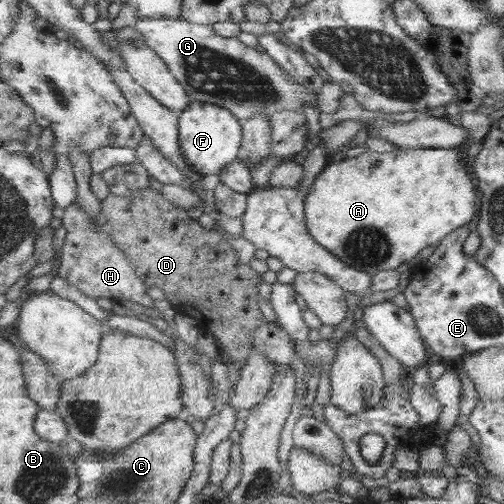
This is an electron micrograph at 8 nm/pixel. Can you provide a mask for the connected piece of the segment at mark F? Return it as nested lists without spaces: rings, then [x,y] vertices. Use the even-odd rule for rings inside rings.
[[[195,100],[179,113],[179,120],[182,156],[195,171],[203,176],[219,177],[230,163],[235,163],[235,160],[241,158],[243,126],[242,122],[229,110]]]

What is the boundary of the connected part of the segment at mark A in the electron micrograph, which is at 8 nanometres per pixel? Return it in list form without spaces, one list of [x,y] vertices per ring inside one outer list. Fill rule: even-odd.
[[[419,148],[401,149],[395,150],[394,152],[366,152],[361,156],[345,158],[339,163],[331,164],[331,166],[327,166],[325,170],[323,170],[323,173],[319,174],[315,180],[315,184],[313,184],[313,188],[311,188],[309,194],[307,194],[306,215],[307,225],[311,235],[315,240],[319,241],[319,244],[322,244],[323,247],[335,253],[335,256],[346,261],[346,263],[350,264],[353,268],[363,269],[365,272],[369,272],[372,276],[381,270],[395,270],[395,268],[399,268],[401,264],[411,265],[413,258],[415,258],[421,250],[425,250],[427,246],[433,246],[433,244],[437,245],[454,231],[466,227],[471,220],[475,220],[475,216],[477,216],[477,198],[479,191],[477,190],[477,184],[473,183],[474,175],[472,164],[468,164],[465,158],[466,156],[461,156],[461,152],[457,149]]]

